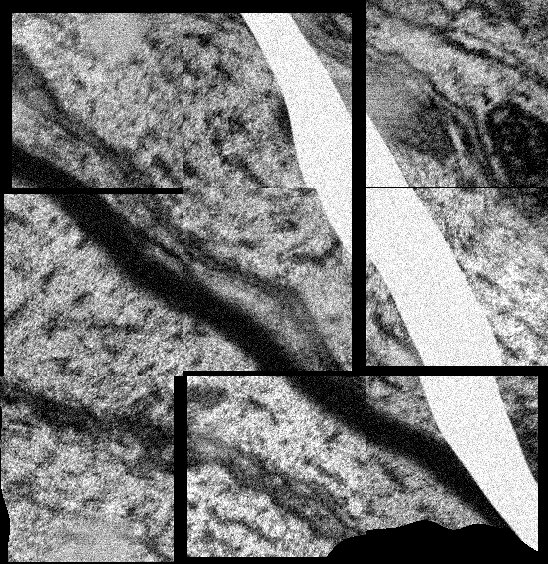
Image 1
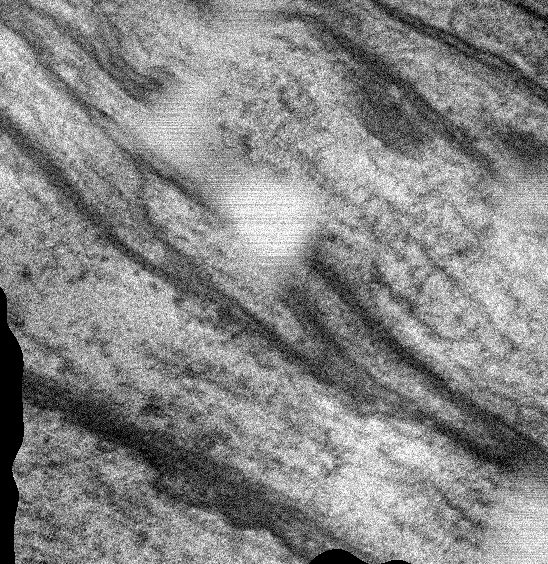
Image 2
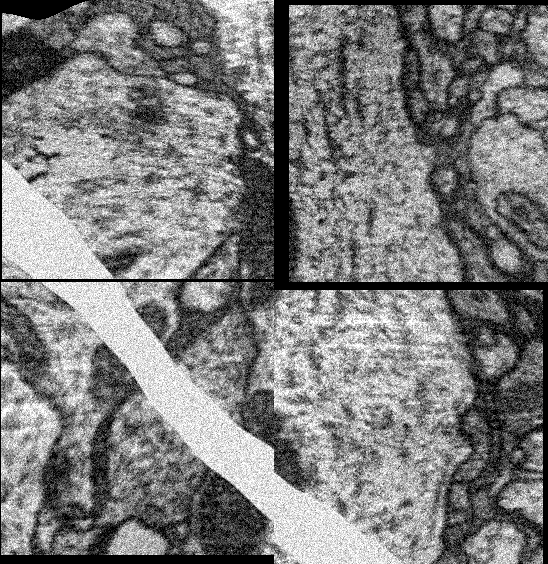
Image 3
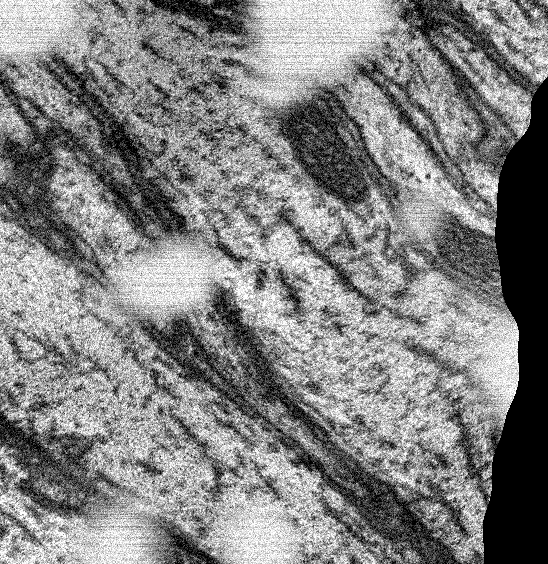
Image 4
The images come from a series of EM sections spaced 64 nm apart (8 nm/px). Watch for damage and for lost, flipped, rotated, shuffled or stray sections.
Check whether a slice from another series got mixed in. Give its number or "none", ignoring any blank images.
3

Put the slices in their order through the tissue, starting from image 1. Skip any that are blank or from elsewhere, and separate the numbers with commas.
1, 4, 2

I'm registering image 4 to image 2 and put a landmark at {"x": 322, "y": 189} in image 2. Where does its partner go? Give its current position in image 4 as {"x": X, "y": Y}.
{"x": 228, "y": 199}

